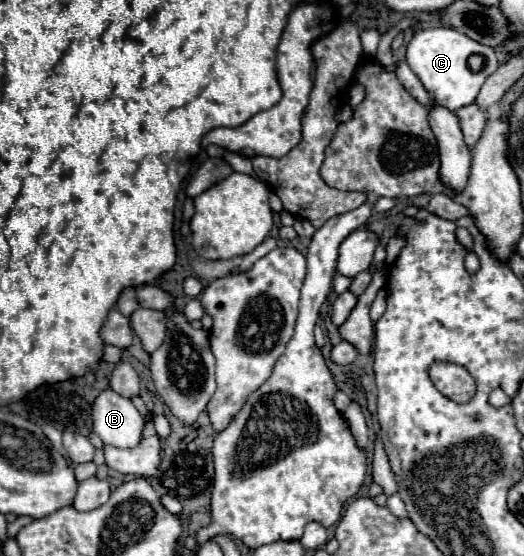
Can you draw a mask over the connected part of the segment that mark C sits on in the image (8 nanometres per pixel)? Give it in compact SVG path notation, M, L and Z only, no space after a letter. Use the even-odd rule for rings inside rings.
M439 26L439 28L427 28L427 30L419 30L411 42L407 44L407 64L409 68L417 74L417 78L421 80L421 84L425 86L425 90L433 96L433 100L455 112L467 104L471 104L485 78L489 74L493 74L499 66L497 62L497 56L495 56L495 50L489 48L489 46L481 46L479 42L473 42L469 36L453 30L453 28L445 28L445 26ZM471 54L481 54L485 58L485 64L479 72L471 72L469 66L467 66L467 58Z

